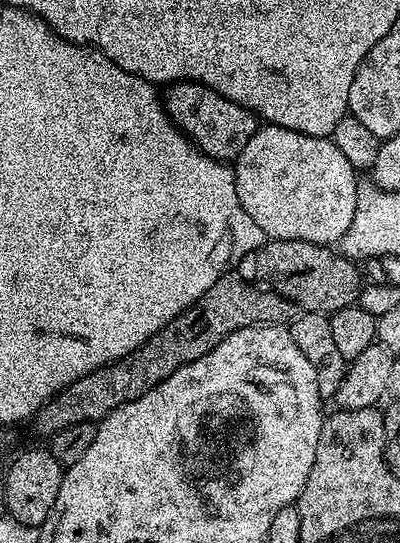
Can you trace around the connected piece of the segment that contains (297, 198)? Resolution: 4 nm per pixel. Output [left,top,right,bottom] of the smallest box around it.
[233,123,359,246]

